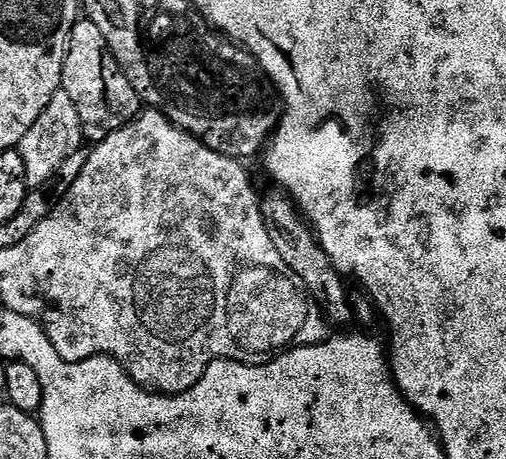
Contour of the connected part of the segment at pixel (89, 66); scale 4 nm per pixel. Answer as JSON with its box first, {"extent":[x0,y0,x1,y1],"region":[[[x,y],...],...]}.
{"extent":[62,20,142,144],"region":[[[87,20],[77,21],[72,30],[62,89],[73,100],[81,118],[85,139],[89,143],[92,141],[92,144],[99,144],[114,132],[121,130],[126,123],[134,121],[142,110],[140,98],[134,92],[128,77],[122,72],[118,60],[111,54],[101,29]]]}

